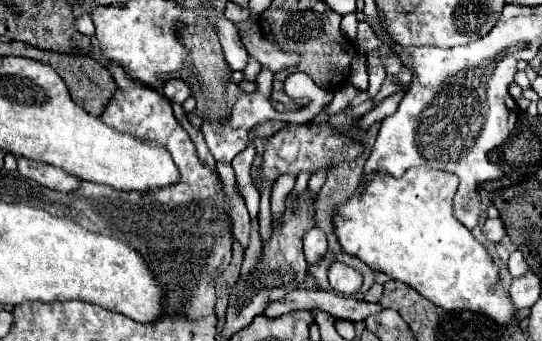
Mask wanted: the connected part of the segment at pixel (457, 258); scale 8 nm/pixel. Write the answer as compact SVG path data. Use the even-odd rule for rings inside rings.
M430 166L412 168L412 172L406 172L402 178L392 178L390 174L372 174L372 178L368 178L368 186L364 186L364 190L356 188L348 202L340 204L342 210L334 212L334 234L346 254L360 258L372 270L384 272L392 280L412 286L416 292L444 310L474 310L494 318L500 324L514 324L516 310L500 286L498 266L488 256L486 248L462 222L458 222L452 212L456 188L458 178L454 174L446 174L444 170Z

